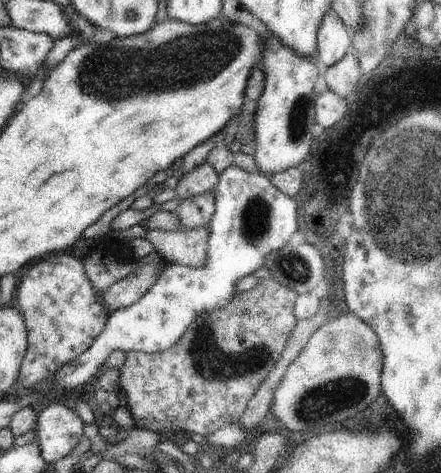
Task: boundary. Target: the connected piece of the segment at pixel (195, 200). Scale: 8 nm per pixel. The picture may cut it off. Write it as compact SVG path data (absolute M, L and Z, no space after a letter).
M214 192L182 199L174 210L180 216L180 229L192 230L192 228L208 227L214 216L215 206Z

